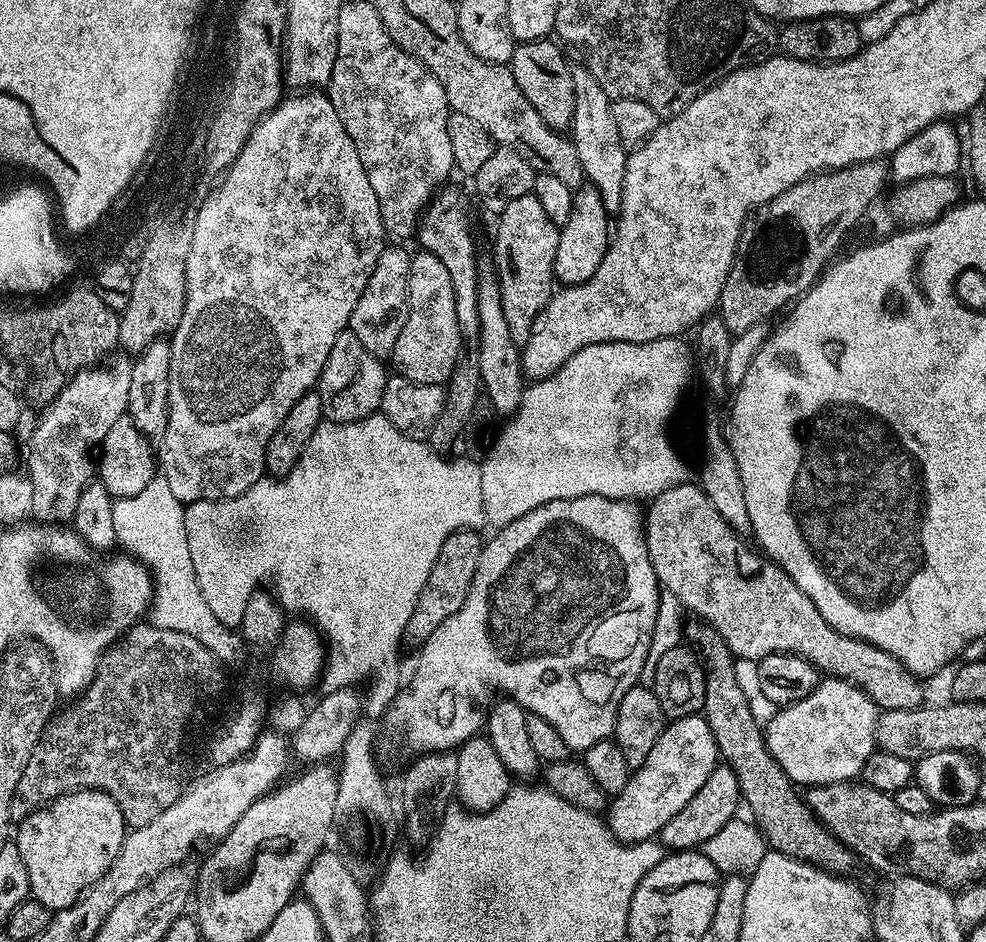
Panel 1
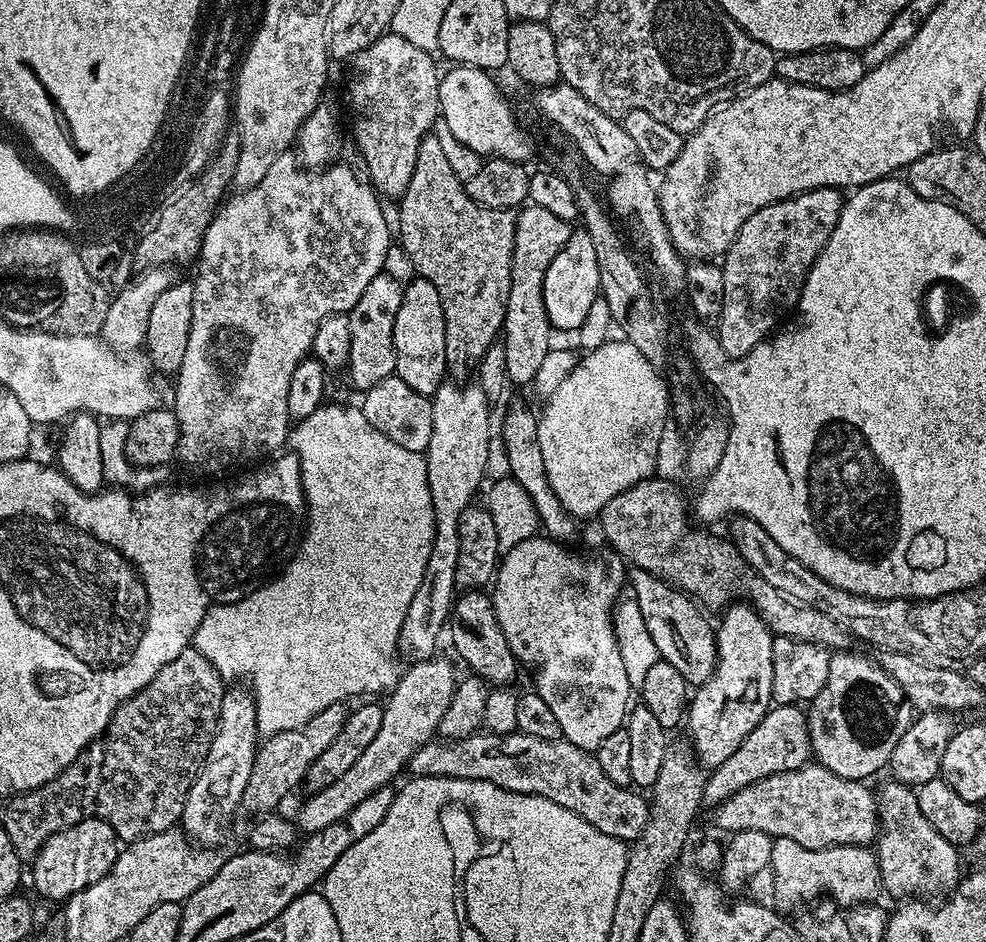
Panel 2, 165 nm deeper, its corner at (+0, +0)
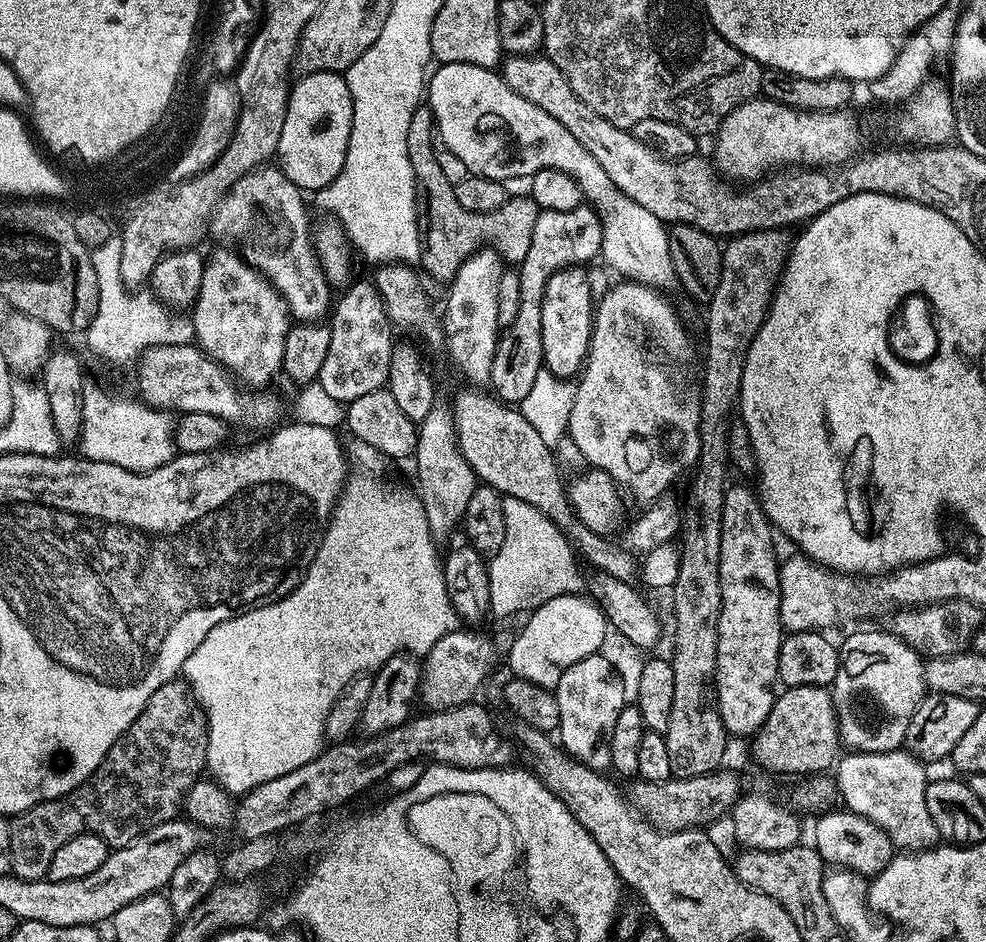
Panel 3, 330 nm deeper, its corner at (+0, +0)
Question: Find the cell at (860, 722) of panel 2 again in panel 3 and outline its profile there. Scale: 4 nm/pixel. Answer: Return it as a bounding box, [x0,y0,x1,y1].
[830,632,926,752]

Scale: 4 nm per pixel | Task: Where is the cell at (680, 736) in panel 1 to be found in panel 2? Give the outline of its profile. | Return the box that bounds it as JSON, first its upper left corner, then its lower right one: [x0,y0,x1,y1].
[686,602,774,769]

